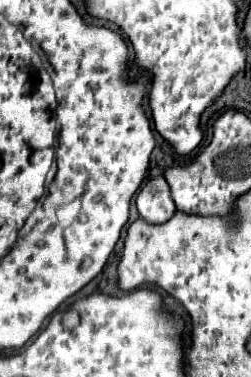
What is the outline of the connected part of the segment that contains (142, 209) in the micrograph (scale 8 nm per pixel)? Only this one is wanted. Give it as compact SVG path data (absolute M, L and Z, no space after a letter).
M163 176L151 178L137 196L137 210L139 216L145 218L147 222L167 222L175 214L175 202L169 192L169 184Z

